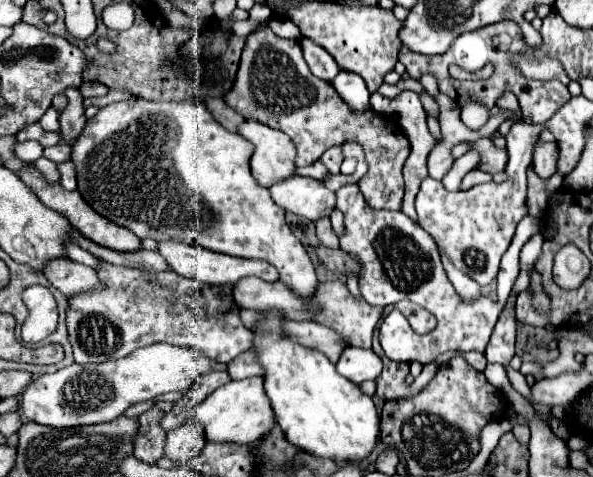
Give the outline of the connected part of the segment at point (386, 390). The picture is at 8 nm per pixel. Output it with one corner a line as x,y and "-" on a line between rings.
376,326
373,339
372,350
381,356
383,360
383,372
377,378
377,396
383,400
395,400
395,398
407,398
413,394
413,388
405,384
405,376
410,373
410,364
406,362
394,362
385,356
381,350
379,341
379,326

